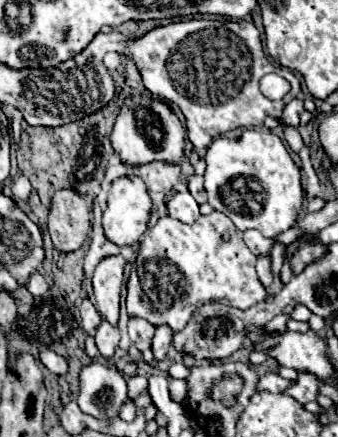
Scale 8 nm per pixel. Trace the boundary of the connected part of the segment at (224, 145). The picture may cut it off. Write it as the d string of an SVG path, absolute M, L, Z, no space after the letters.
M270 129L243 130L239 138L215 138L207 148L205 162L205 192L209 204L231 218L239 230L255 228L263 236L273 238L295 226L305 196L301 172L283 146L283 140Z

